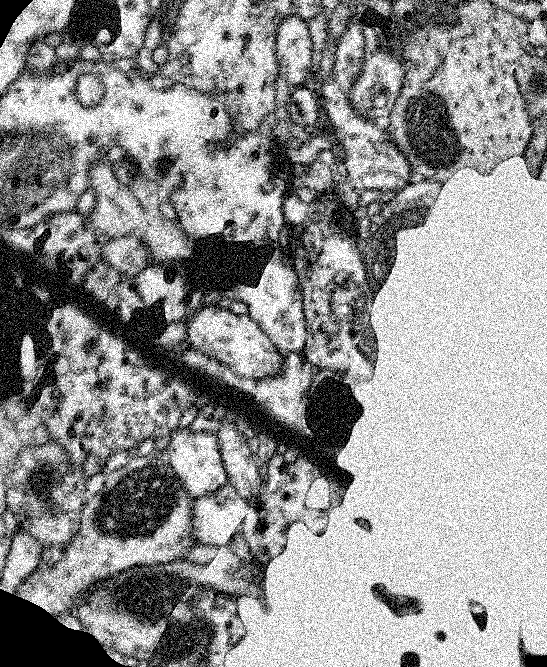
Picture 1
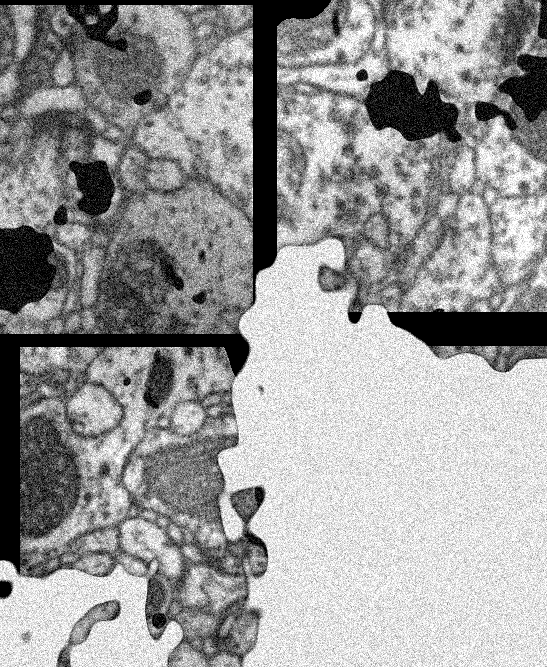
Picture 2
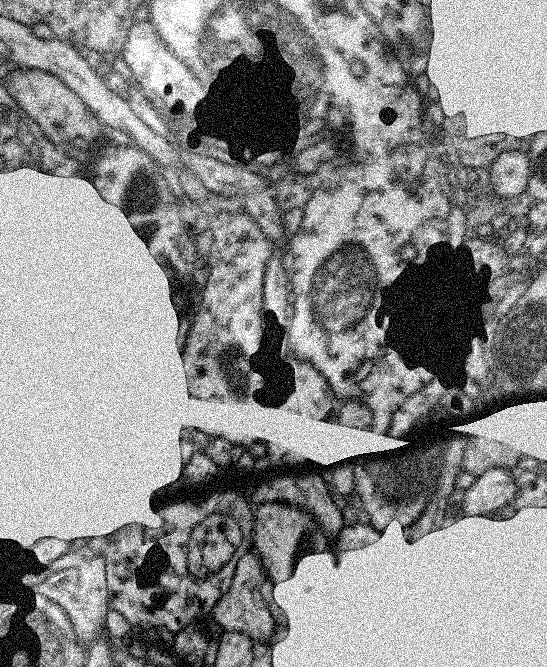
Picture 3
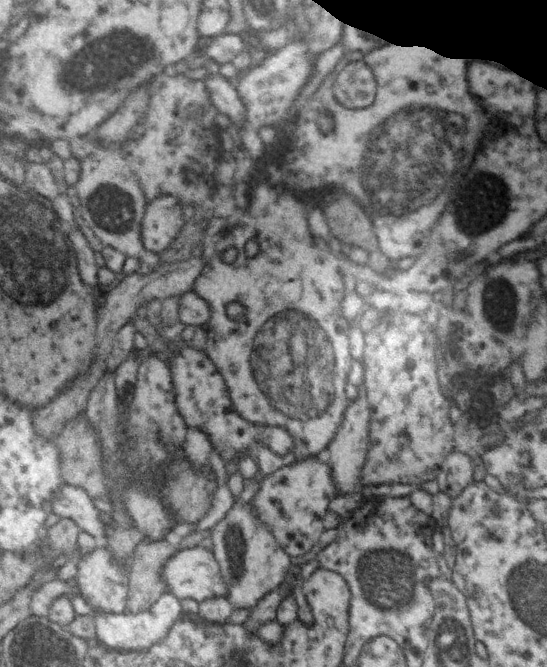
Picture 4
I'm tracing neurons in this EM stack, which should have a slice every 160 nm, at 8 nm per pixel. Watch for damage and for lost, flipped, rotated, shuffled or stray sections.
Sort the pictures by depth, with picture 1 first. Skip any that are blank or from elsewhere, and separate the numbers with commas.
1, 3, 4, 2

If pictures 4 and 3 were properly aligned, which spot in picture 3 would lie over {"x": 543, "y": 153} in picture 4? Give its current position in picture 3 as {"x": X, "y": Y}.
{"x": 136, "y": 20}

